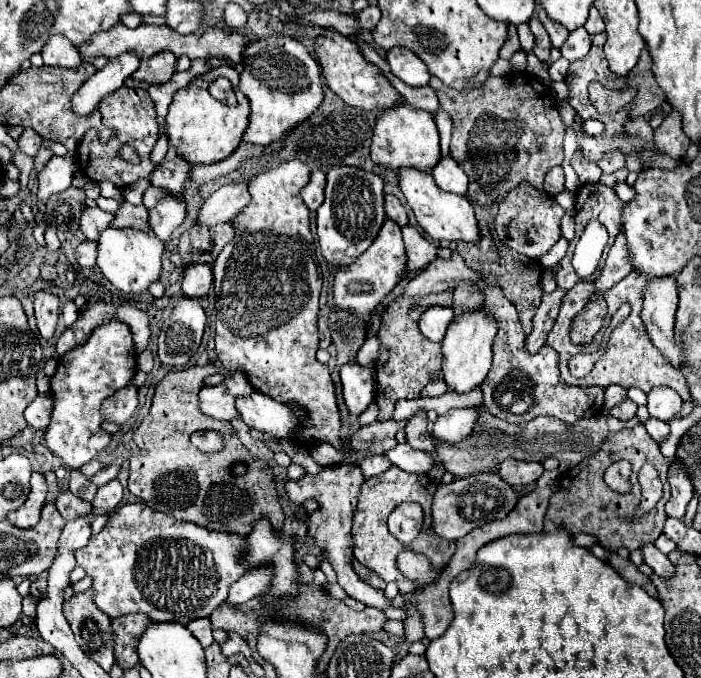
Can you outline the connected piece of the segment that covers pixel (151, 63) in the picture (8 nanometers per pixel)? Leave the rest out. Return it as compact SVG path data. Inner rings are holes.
M169 51L153 55L151 59L141 59L139 69L135 71L135 81L147 83L167 83L177 73L177 57Z

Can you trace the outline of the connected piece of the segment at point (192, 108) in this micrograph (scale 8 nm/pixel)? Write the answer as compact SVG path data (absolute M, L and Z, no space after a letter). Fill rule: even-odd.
M221 65L217 69L213 69L209 75L197 77L193 79L189 85L181 87L175 97L173 103L169 107L169 115L167 115L167 135L169 135L169 143L173 147L177 147L177 153L183 155L189 163L217 163L227 159L241 143L243 133L249 125L249 101L247 97L239 91L239 73L229 67L229 65ZM217 77L227 77L233 83L233 89L237 93L239 105L227 105L215 97L211 97L209 93L209 85L217 79Z

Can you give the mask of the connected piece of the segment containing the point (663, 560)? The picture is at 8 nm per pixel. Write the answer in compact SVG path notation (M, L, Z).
M645 543L641 547L641 553L643 553L643 563L647 563L659 577L665 577L665 579L673 577L673 573L675 573L673 563L653 543Z

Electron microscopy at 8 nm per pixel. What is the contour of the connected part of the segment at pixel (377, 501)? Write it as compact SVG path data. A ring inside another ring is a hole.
M395 465L381 475L367 479L361 485L357 509L353 515L353 529L351 529L351 535L355 535L353 543L355 543L356 556L354 557L365 567L379 574L385 582L397 583L401 593L411 593L415 581L403 577L403 573L397 569L397 553L405 551L407 547L403 547L403 543L397 543L397 539L391 537L391 533L387 531L387 517L403 501L417 501L423 505L425 515L431 515L431 503L435 491L437 485L431 483L425 473L407 473Z

